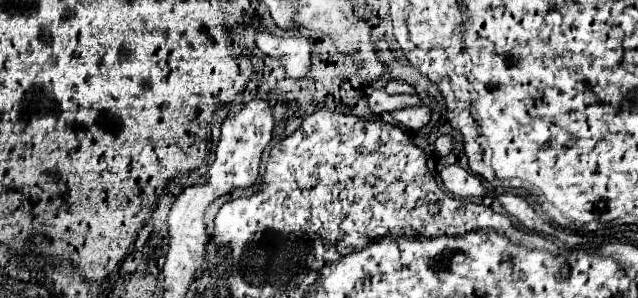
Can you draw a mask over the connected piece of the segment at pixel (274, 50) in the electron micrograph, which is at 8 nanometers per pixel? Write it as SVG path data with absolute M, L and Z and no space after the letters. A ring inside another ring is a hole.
M257 29L255 43L265 55L281 59L289 77L299 79L309 73L311 45L301 33L297 35L297 31L293 31L289 37L277 37L265 29Z

